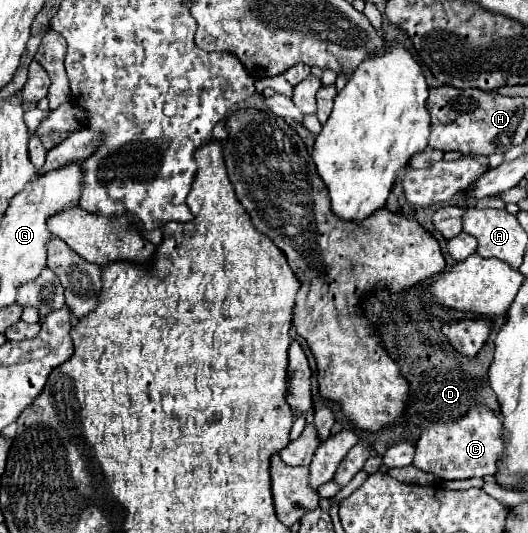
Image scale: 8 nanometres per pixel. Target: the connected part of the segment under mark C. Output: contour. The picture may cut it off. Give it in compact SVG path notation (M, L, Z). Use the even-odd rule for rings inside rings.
M479 407L469 411L463 419L453 425L431 425L421 433L417 441L417 453L413 465L421 471L433 473L439 479L471 479L471 477L485 477L495 475L499 471L501 451L505 451L503 439L503 425L499 417L487 409Z

